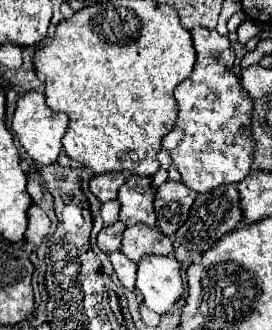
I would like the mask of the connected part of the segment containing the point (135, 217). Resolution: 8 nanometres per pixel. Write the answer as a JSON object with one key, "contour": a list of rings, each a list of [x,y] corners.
{"contour":[[[140,175],[128,177],[118,191],[118,201],[122,205],[120,221],[126,227],[132,227],[134,223],[146,223],[154,227],[156,225],[154,197],[156,189],[152,187],[152,177],[140,177]]]}

